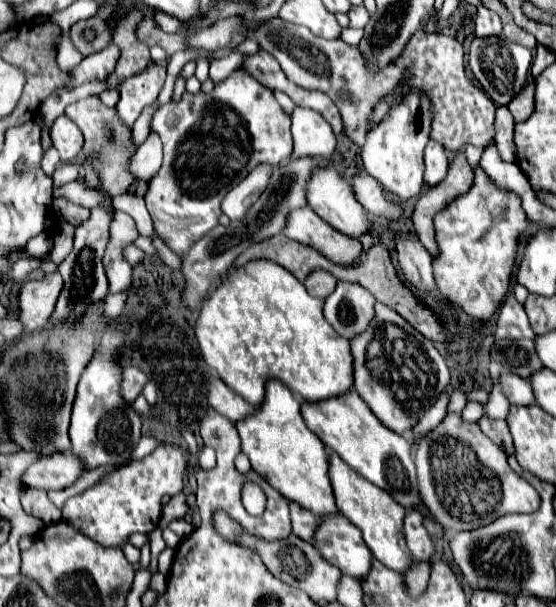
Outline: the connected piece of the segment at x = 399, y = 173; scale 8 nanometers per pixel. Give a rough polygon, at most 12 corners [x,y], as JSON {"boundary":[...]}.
{"boundary":[[409,93],[369,133],[365,171],[401,201],[423,189],[431,103]]}

